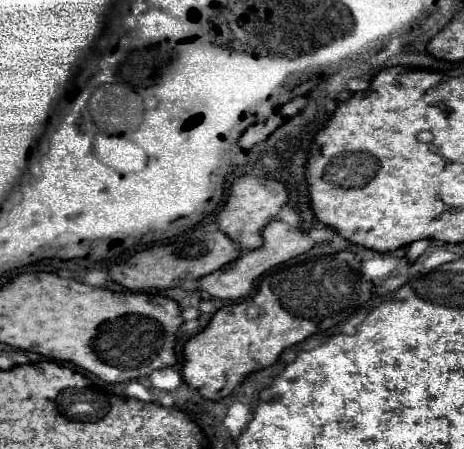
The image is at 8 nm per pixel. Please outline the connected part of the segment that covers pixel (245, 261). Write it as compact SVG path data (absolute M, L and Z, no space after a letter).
M273 220L265 230L263 230L263 238L265 238L265 244L253 252L243 252L235 262L223 266L221 270L205 276L199 280L201 284L201 290L207 292L209 296L213 298L221 298L221 300L239 300L239 298L245 298L251 290L253 290L253 284L255 280L271 270L273 266L279 266L299 254L305 254L309 252L311 248L317 246L317 242L313 242L301 228L297 226L291 226L291 224L285 224L281 220Z

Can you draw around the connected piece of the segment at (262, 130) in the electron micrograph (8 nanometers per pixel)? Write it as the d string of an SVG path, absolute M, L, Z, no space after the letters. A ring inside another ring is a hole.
M275 112L269 120L265 120L265 124L253 124L253 126L249 126L245 132L243 132L243 136L241 136L241 140L239 140L239 146L243 148L243 150L251 150L257 142L263 142L263 140L267 140L277 128L281 128L285 124L285 118L279 114L279 112Z

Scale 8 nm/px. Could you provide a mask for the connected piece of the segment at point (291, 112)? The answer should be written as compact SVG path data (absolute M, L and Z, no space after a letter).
M295 98L295 100L287 102L285 106L281 106L279 112L281 112L285 118L293 118L293 116L297 116L303 108L305 108L305 100L303 100L303 98Z

